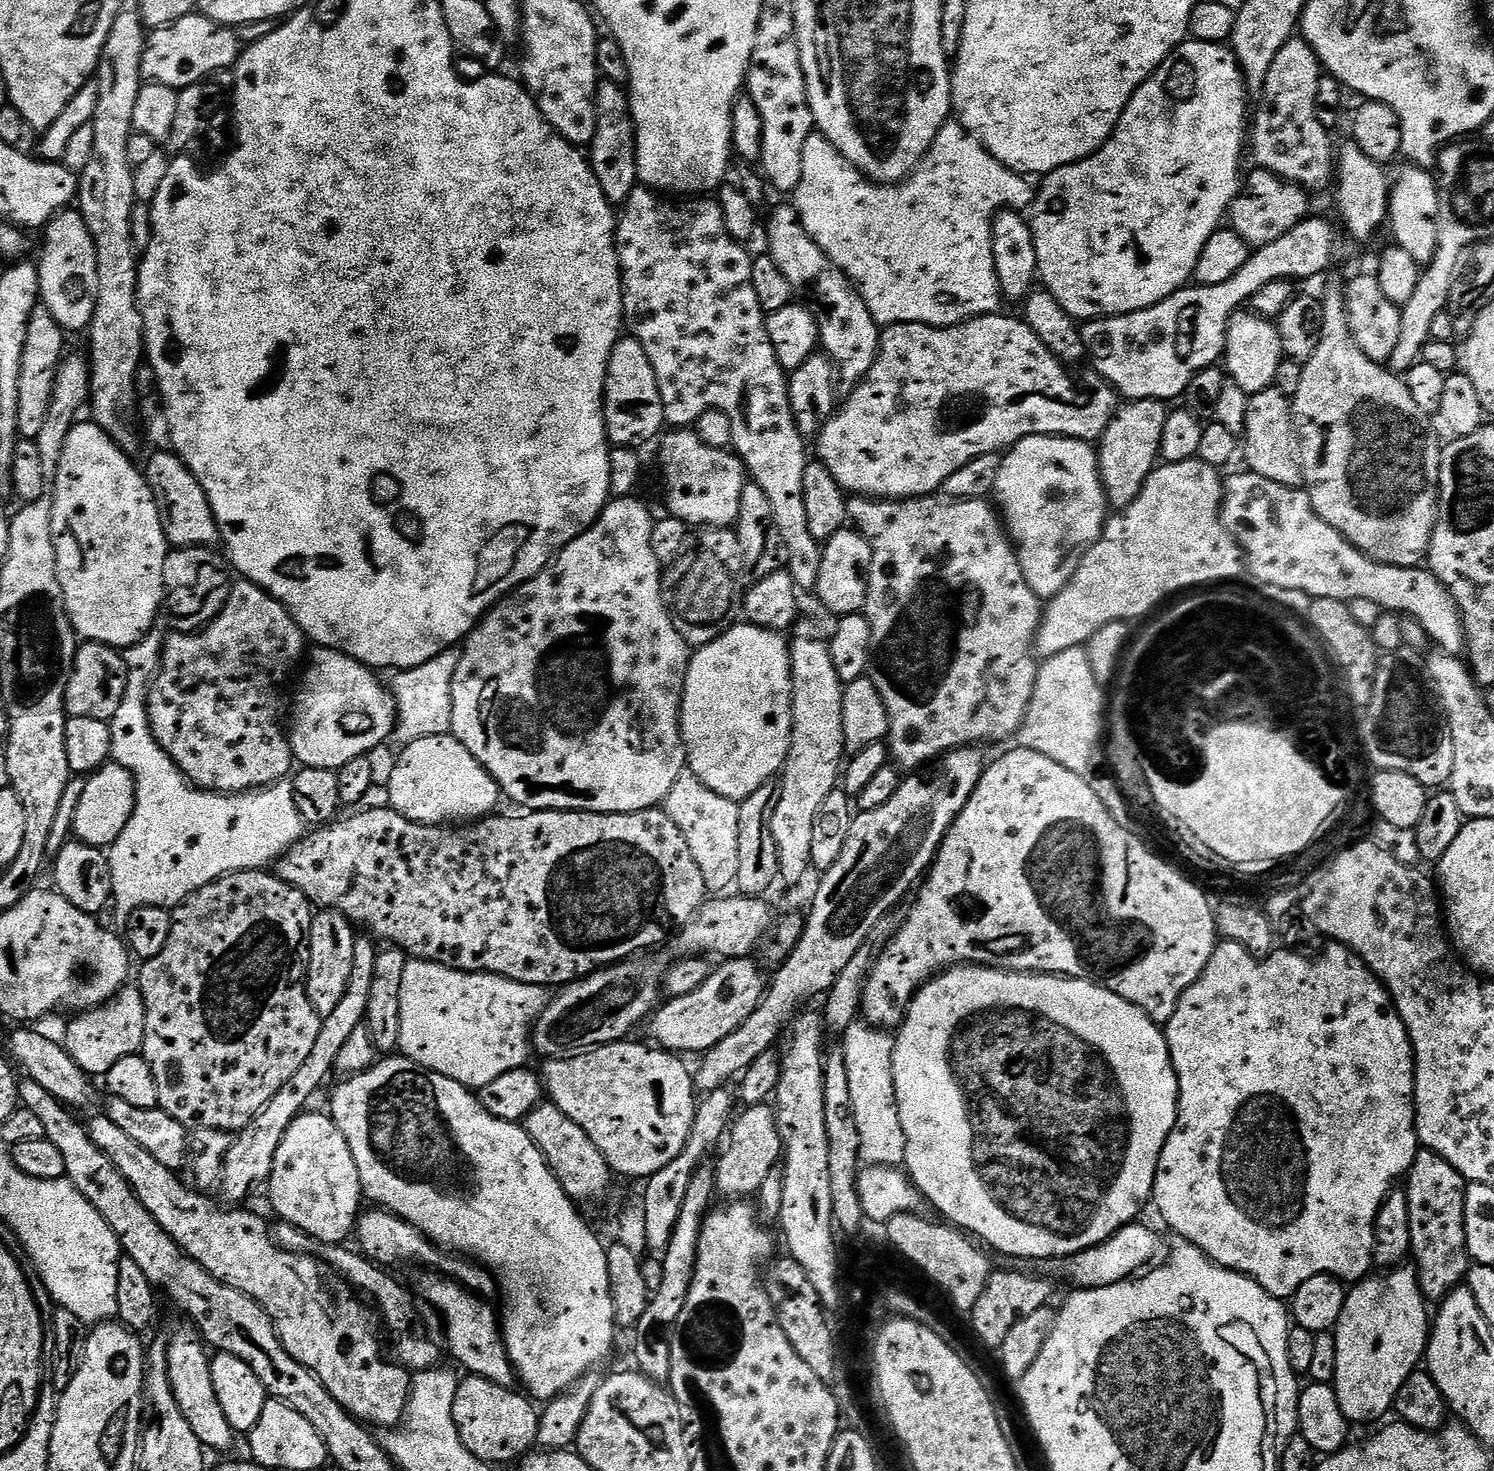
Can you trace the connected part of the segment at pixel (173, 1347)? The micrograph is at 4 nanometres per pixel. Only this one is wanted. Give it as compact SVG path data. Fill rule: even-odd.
M187 1326L181 1332L176 1332L172 1336L172 1342L167 1347L168 1354L168 1377L174 1390L174 1398L178 1398L178 1410L182 1410L182 1415L186 1417L186 1422L190 1422L190 1430L194 1430L194 1438L204 1445L205 1449L216 1452L224 1452L232 1444L234 1433L230 1422L226 1422L226 1414L222 1414L222 1405L218 1402L218 1394L214 1394L214 1378L212 1377L212 1362L209 1349L206 1347L201 1335L195 1327Z

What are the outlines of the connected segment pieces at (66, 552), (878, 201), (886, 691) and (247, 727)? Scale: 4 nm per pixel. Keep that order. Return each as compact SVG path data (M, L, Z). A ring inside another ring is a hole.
M77 422L66 435L65 446L62 448L61 462L58 463L56 480L56 496L53 498L52 537L54 538L54 550L56 551L56 573L58 582L62 586L62 598L64 609L68 615L68 621L72 623L72 629L76 631L81 641L94 644L108 644L111 648L123 650L131 644L138 643L142 637L151 632L157 623L156 615L161 615L164 602L164 567L170 551L170 545L166 534L162 530L162 518L158 514L158 506L154 502L154 494L148 485L147 475L140 472L132 465L133 457L119 448L104 431L94 422Z
M949 122L938 130L938 138L930 146L924 161L917 166L915 172L907 180L898 184L878 184L868 179L859 168L854 167L841 152L819 131L813 130L810 138L806 138L806 146L802 146L802 178L794 193L794 206L800 215L802 226L818 246L838 267L852 279L852 283L860 289L866 306L870 306L870 314L874 314L874 322L881 326L889 324L928 324L932 328L949 328L979 316L990 316L1001 311L1002 297L998 286L998 274L994 270L994 250L992 249L992 221L996 213L1005 210L1031 209L1034 199L1034 188L1020 173L1002 166L994 154L990 154L971 136L958 122Z
M853 495L848 502L851 523L856 531L868 539L872 547L872 569L868 575L868 597L863 611L863 615L868 618L868 627L872 634L870 678L874 686L878 686L878 692L882 694L882 702L888 711L887 739L890 741L891 759L901 769L908 768L904 770L919 770L936 757L952 752L955 748L976 746L984 742L980 740L1004 740L1008 735L1011 737L1016 734L1026 718L1038 673L1038 653L1035 647L1036 632L1040 629L1042 619L1042 601L1034 594L1034 590L1030 590L1022 574L1016 549L997 509L987 499L949 499L944 502L948 504L936 504L936 499L935 495L914 500L882 500Z
M245 579L233 583L228 604L206 627L191 634L173 631L165 639L160 670L148 689L152 733L159 738L159 747L166 749L172 757L179 757L183 748L188 751L184 760L179 761L179 766L189 784L206 792L235 794L265 789L289 779L294 768L294 757L285 721L284 724L280 721L286 716L284 692L280 687L295 670L296 663L305 659L304 644L304 632L291 612L269 592L263 592L257 584ZM163 704L180 704L172 724L168 724L167 710L160 708ZM184 704L192 704L192 713L188 713ZM176 736L192 737L183 744Z

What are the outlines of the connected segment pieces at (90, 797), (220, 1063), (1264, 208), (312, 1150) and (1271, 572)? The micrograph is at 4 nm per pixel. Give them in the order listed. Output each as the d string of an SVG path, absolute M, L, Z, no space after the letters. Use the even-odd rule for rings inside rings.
M109 762L87 777L86 790L82 790L82 798L78 801L78 810L72 823L72 831L79 843L108 850L120 837L122 830L126 830L126 822L130 822L136 809L138 780L132 777L132 772L131 767Z
M268 870L250 872L232 872L229 876L218 878L202 890L190 894L181 904L171 909L172 925L170 926L170 942L166 942L166 950L158 954L158 958L143 961L140 967L138 987L146 1006L146 1026L144 1027L144 1046L142 1055L146 1063L154 1070L154 1078L158 1082L160 1102L158 1107L170 1114L177 1122L189 1130L205 1128L206 1130L222 1130L229 1134L239 1133L241 1128L250 1126L262 1110L298 1074L302 1062L310 1058L310 1050L314 1050L314 1041L318 1038L318 1030L322 1018L314 1010L308 997L308 935L312 929L314 905L308 901L294 886L282 882L280 877Z
M1257 167L1255 171L1249 176L1247 173L1240 193L1230 209L1232 231L1237 232L1252 250L1282 238L1282 234L1290 234L1294 226L1298 226L1310 216L1308 212L1309 193L1305 192L1299 184L1291 184L1290 181L1276 176L1273 172L1267 172L1261 167Z
M305 1111L286 1130L286 1138L278 1146L278 1154L274 1154L274 1170L266 1185L268 1200L279 1219L285 1224L298 1226L310 1238L323 1244L344 1244L347 1236L355 1233L357 1223L362 1215L360 1200L365 1199L364 1187L360 1185L358 1166L354 1162L354 1154L331 1115L320 1112Z
M1241 470L1237 476L1227 477L1226 480L1226 503L1222 509L1222 519L1224 527L1238 543L1240 549L1244 551L1246 557L1246 568L1249 573L1253 572L1258 579L1264 584L1273 584L1276 588L1285 588L1288 592L1305 592L1308 598L1334 598L1335 600L1357 600L1358 598L1367 598L1369 602L1378 602L1381 610L1386 612L1395 612L1401 617L1409 616L1414 618L1421 626L1422 630L1426 630L1429 641L1439 651L1448 652L1452 656L1463 657L1468 650L1468 631L1464 629L1464 619L1460 616L1460 608L1454 602L1454 598L1450 594L1450 590L1446 586L1442 586L1442 582L1438 577L1432 573L1427 567L1421 566L1419 568L1403 568L1402 566L1390 566L1378 562L1374 558L1370 558L1362 550L1358 550L1353 544L1349 542L1338 530L1334 530L1334 526L1330 526L1330 522L1322 522L1322 518L1318 518L1318 514L1314 510L1314 506L1310 502L1307 491L1304 488L1287 488L1278 482L1270 482L1270 478L1262 478L1258 474Z

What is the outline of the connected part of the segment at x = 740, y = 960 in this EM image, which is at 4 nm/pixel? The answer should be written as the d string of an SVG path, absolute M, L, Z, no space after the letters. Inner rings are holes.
M747 956L725 959L713 967L710 978L694 994L673 996L663 1003L650 1017L653 1041L673 1054L703 1054L718 1046L726 1034L734 1034L764 1001L766 976L764 980L763 970L754 961Z

